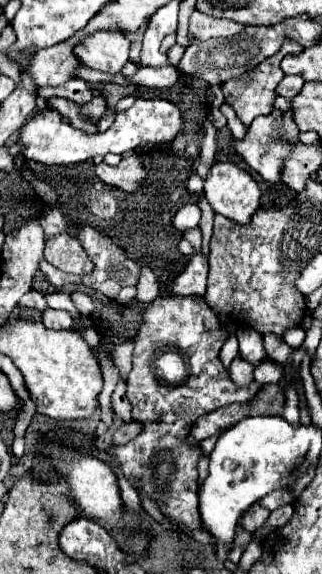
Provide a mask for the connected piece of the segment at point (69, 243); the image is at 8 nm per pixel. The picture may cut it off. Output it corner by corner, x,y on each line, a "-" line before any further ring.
59,233
59,235
53,235
51,239
47,239
45,255
53,267
57,267
65,273
89,275
93,271
93,263
85,255
79,239
71,237
67,233

